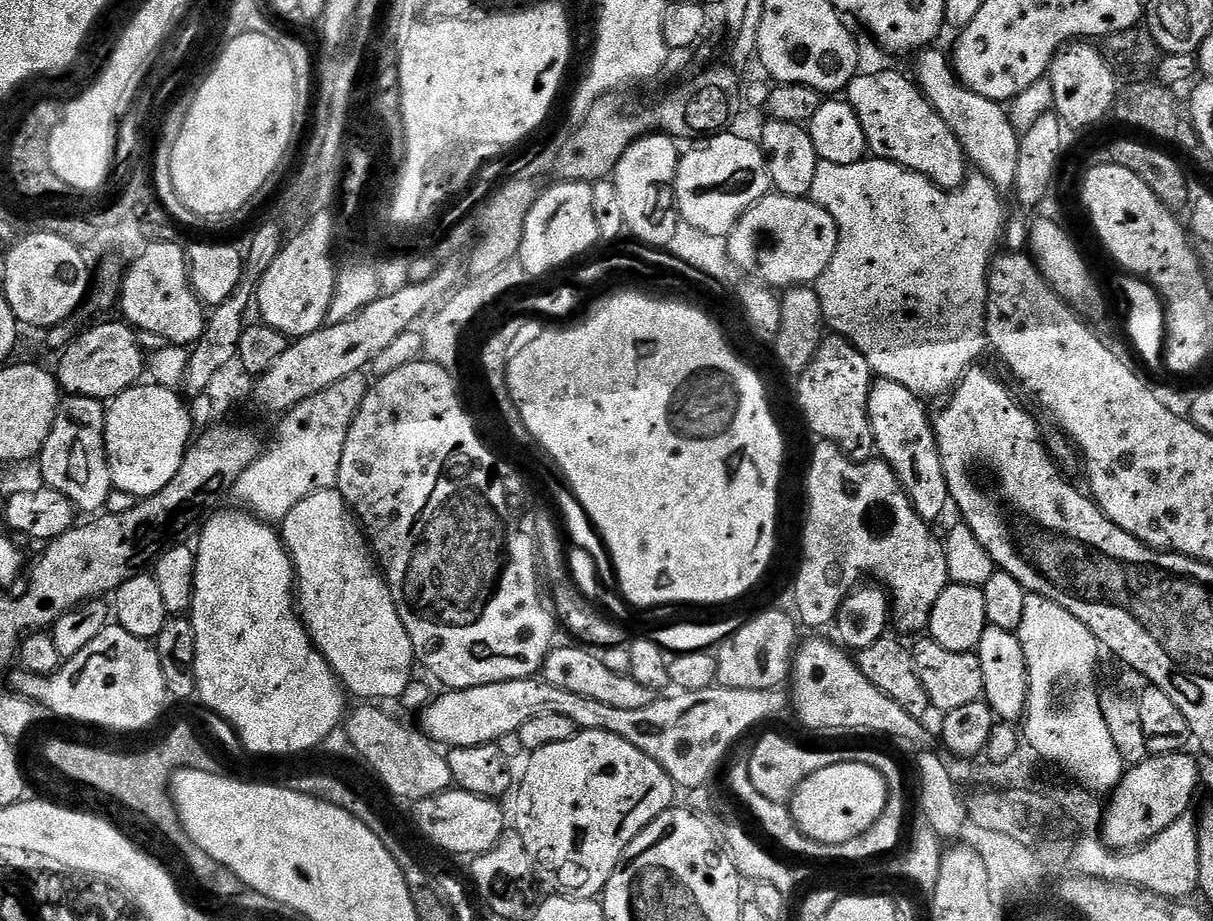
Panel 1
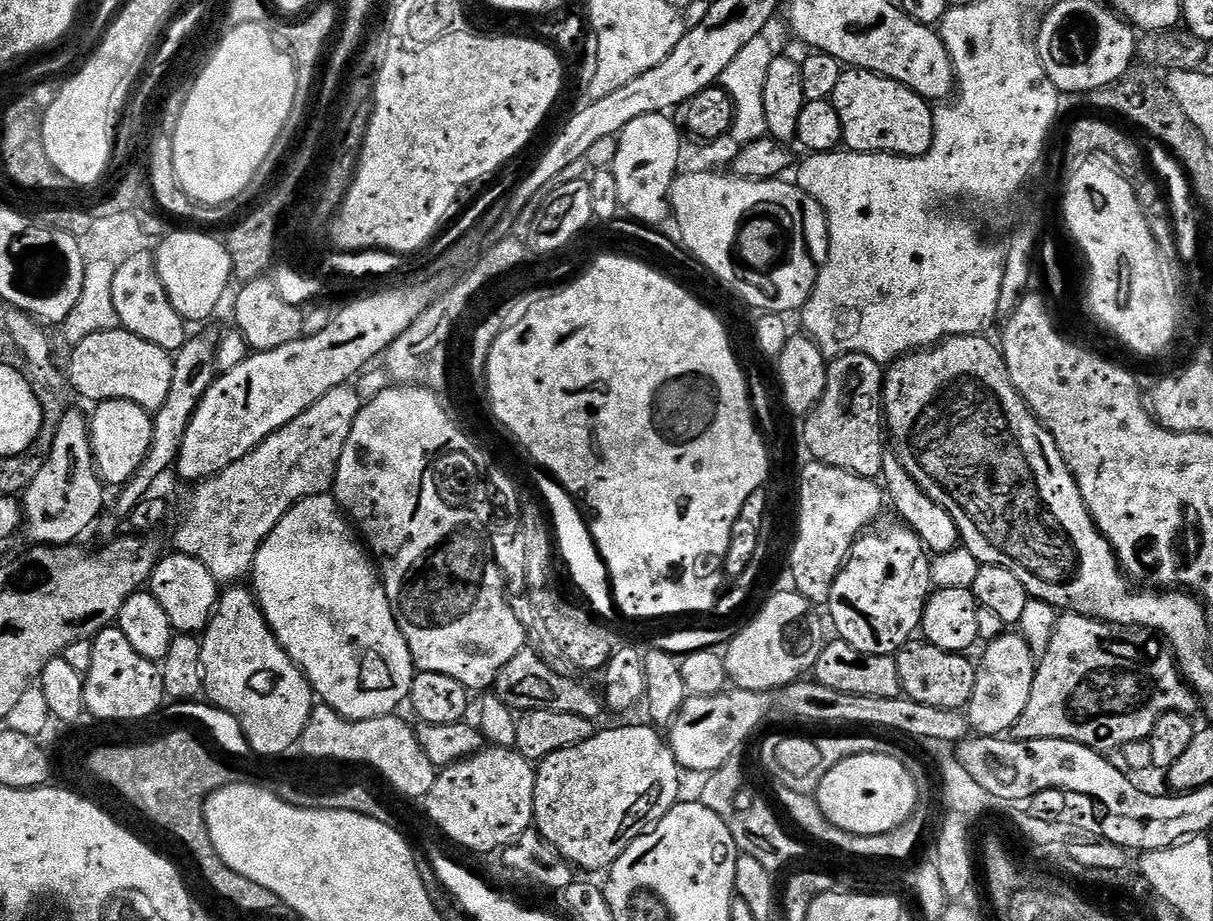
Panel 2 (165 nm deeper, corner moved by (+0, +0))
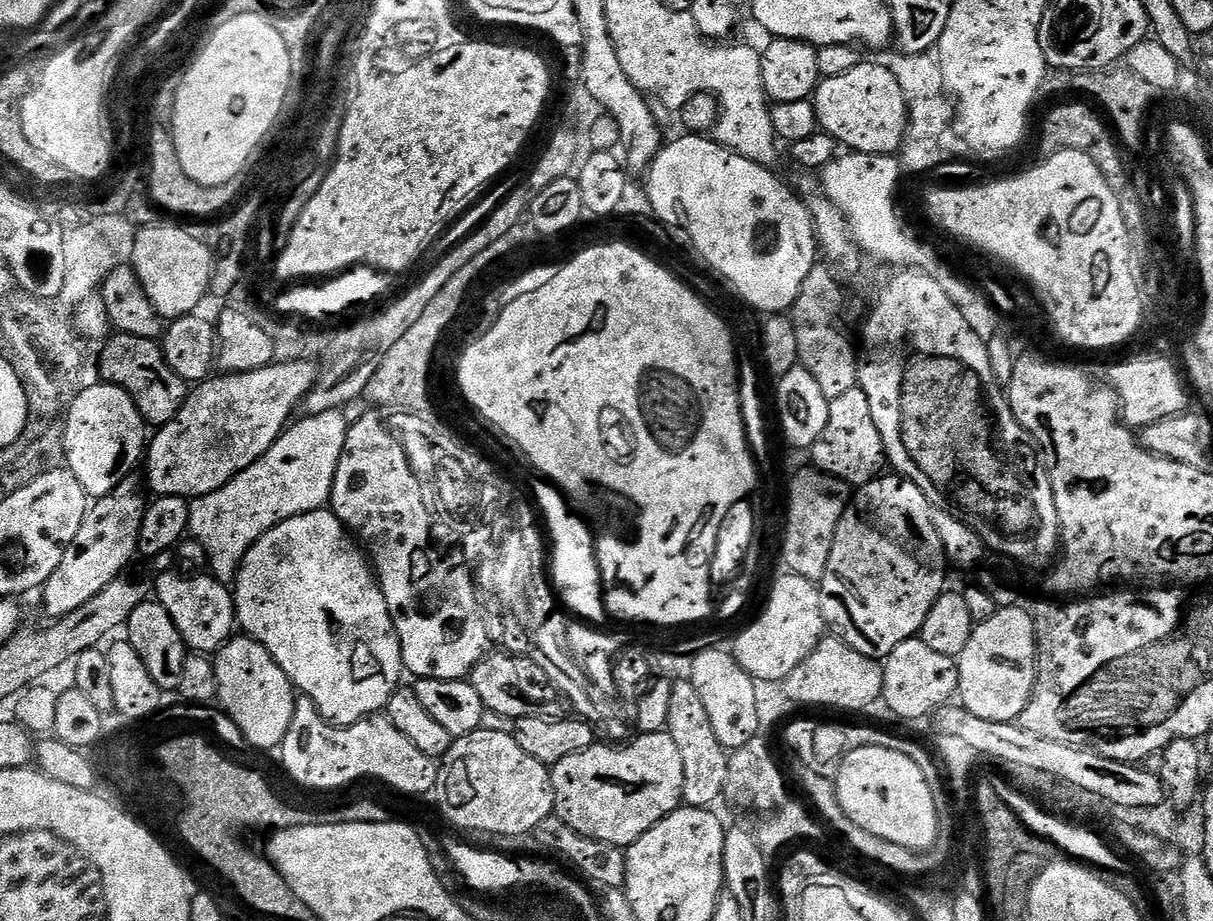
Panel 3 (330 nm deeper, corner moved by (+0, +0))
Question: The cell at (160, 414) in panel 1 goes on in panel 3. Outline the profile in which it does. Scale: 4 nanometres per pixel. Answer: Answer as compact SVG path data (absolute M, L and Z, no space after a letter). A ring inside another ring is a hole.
M95 382L96 384L84 386L81 392L67 408L64 424L64 456L69 472L78 478L82 490L90 498L99 498L110 494L121 484L129 479L136 468L136 463L143 461L146 456L146 436L144 440L144 428L146 421L137 410L135 402L116 384Z

